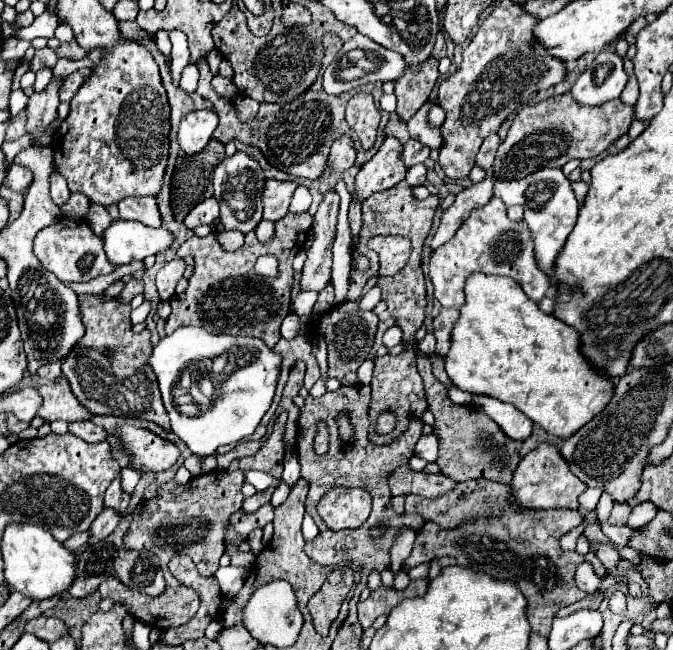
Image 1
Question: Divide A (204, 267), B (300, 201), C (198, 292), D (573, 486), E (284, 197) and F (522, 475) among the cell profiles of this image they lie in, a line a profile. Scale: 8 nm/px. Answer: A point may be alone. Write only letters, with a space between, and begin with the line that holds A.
A C
B
D F
E

